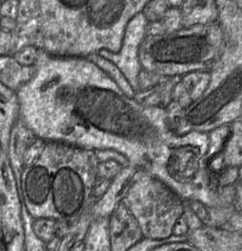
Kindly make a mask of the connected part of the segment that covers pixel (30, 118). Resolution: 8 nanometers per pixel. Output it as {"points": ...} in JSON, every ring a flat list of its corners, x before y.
{"points":[[39,50,33,66,34,76,22,85,16,94,19,102,18,121,32,130,37,138,89,150,115,150,123,154,129,164,147,171,160,180,180,199,199,201,210,207,226,207,215,203,215,196,211,196,215,184,209,178,209,165,208,169,206,168,208,133,192,131,185,135,175,134,167,125,165,107,144,107,133,98,127,97,105,72,86,58,56,58]]}

